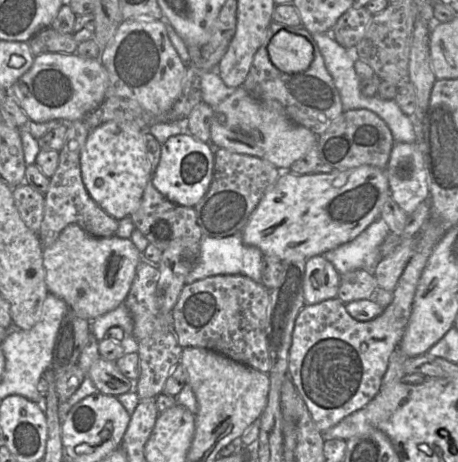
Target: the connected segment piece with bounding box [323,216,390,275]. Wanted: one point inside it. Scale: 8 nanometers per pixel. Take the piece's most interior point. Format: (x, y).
(363, 252)

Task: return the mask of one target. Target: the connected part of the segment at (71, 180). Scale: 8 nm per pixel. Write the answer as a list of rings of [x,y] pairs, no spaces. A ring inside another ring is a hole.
[[[79,119],[68,123],[67,134],[63,148],[59,151],[58,167],[49,178],[48,190],[44,194],[44,215],[41,223],[38,237],[43,247],[52,245],[60,235],[60,233],[70,224],[77,224],[89,234],[95,237],[110,237],[115,235],[118,229],[118,220],[106,213],[89,195],[81,176],[80,154],[81,150],[90,133],[84,119]]]

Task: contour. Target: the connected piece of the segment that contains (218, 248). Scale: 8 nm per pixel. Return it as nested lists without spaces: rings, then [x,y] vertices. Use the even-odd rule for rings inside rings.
[[[241,231],[221,238],[203,236],[200,250],[200,261],[186,276],[186,284],[215,275],[245,275],[261,283],[263,253],[244,244]]]

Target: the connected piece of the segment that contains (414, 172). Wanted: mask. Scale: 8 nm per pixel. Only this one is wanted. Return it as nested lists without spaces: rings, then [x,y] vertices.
[[[396,142],[385,172],[393,199],[407,215],[429,198],[425,160],[416,142]]]

